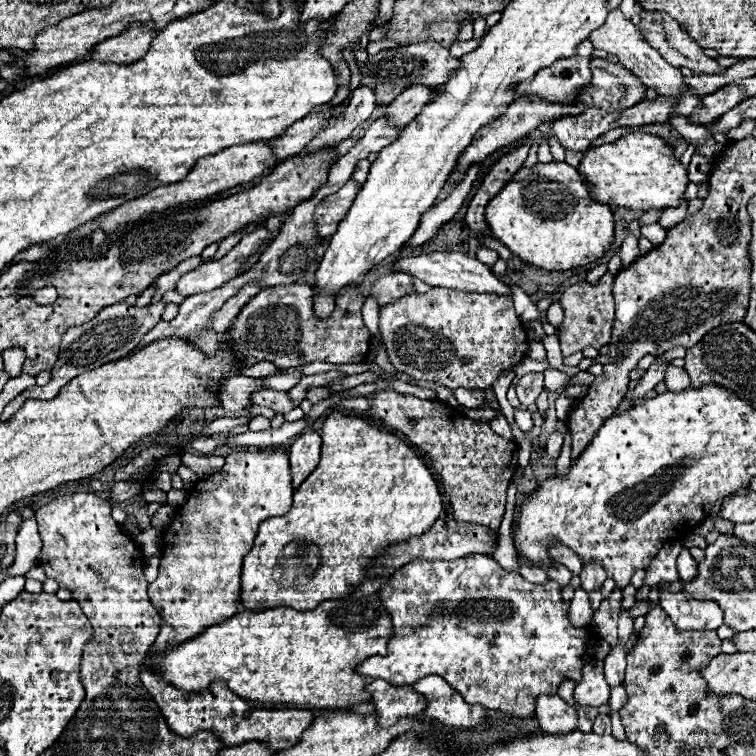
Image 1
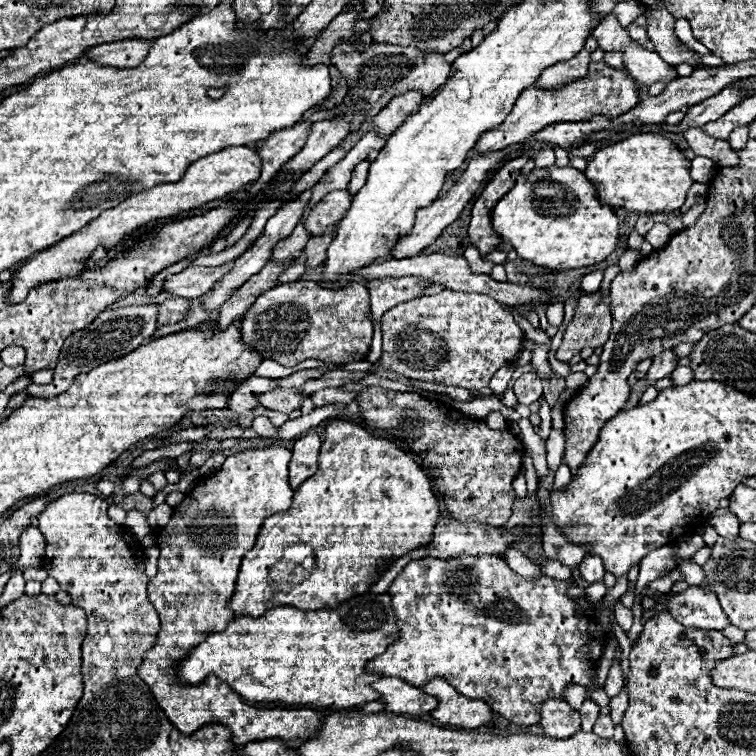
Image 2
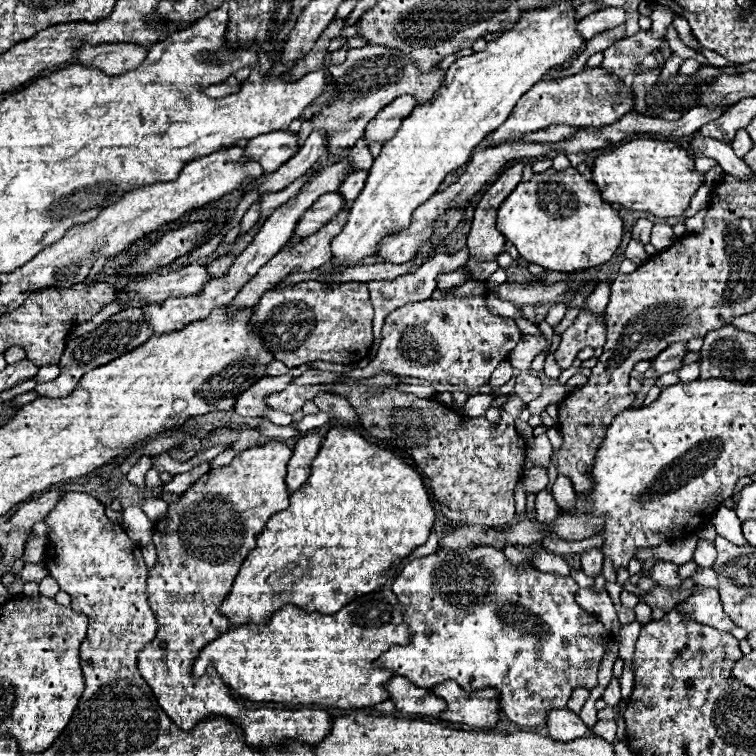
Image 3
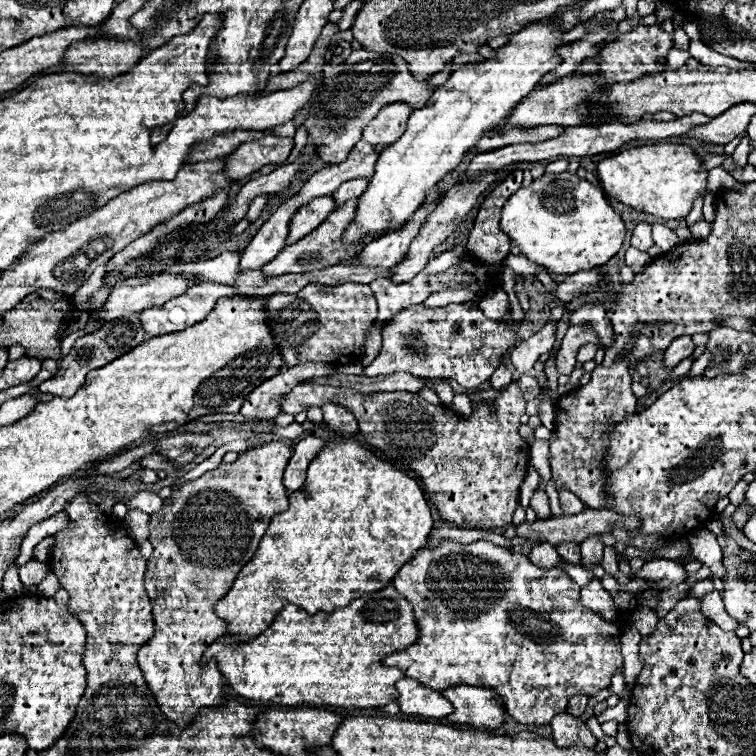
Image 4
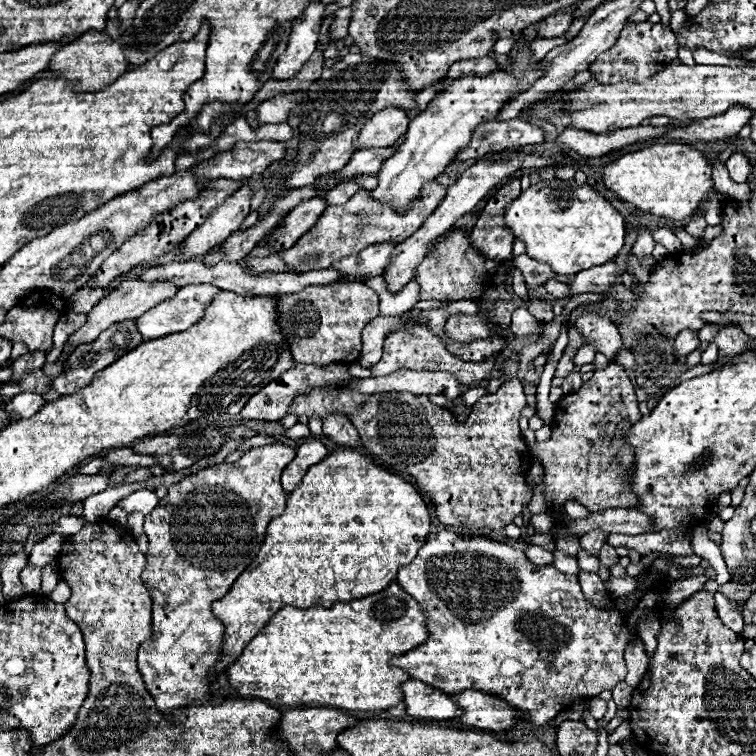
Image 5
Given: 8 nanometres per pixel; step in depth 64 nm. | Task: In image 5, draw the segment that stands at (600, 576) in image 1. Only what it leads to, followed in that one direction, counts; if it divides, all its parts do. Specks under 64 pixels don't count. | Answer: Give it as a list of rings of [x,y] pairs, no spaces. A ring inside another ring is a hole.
[[[596,530],[596,532],[588,532],[588,534],[584,534],[582,538],[580,538],[580,546],[586,550],[586,552],[590,552],[590,554],[598,554],[600,552],[600,548],[602,548],[602,544],[606,544],[606,540],[608,540],[608,532],[604,532],[604,530]]]

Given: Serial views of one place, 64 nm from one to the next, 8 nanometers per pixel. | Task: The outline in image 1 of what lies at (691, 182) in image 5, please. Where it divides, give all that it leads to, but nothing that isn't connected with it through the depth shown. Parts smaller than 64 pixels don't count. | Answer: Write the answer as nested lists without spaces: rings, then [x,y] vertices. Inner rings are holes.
[[[644,132],[626,134],[612,144],[602,144],[584,154],[578,168],[590,188],[590,196],[600,204],[628,210],[666,210],[678,208],[688,186],[688,168],[674,156],[664,138]]]

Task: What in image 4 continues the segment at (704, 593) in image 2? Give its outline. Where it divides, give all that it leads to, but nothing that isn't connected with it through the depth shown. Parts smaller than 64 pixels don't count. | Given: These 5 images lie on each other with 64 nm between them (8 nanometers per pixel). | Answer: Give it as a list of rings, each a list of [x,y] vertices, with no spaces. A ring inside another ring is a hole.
[[[710,592],[702,598],[702,614],[706,618],[710,618],[714,624],[718,624],[724,630],[738,630],[736,620],[732,620],[732,616],[728,616],[726,608],[724,608],[724,600],[720,592]]]

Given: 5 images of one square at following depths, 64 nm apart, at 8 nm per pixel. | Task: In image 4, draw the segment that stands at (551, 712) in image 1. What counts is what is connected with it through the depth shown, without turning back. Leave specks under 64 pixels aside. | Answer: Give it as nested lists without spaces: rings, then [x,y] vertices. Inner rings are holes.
[[[556,714],[550,722],[554,732],[554,742],[558,748],[568,748],[572,744],[582,744],[586,748],[596,746],[596,736],[588,730],[586,722],[570,714]]]

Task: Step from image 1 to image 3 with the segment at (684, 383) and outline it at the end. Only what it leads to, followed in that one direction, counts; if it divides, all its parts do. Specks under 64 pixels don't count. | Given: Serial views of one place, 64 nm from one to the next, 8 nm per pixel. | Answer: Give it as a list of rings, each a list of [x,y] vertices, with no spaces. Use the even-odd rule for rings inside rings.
[[[692,362],[692,364],[686,364],[680,368],[680,382],[692,382],[692,380],[698,380],[700,378],[700,366],[698,362]]]

